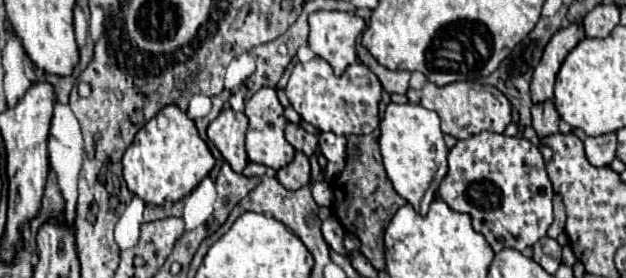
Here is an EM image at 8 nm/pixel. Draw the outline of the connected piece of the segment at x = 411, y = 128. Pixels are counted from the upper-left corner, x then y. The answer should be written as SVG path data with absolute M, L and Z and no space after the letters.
M406 103L386 107L384 119L380 121L380 153L396 193L406 199L418 215L426 215L430 203L436 199L440 181L448 173L448 149L444 145L444 133L440 131L440 119L434 111L424 109L422 105Z

